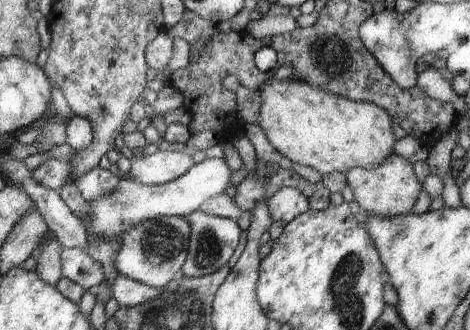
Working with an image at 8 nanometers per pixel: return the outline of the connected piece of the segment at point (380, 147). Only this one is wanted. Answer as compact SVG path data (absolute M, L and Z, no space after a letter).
M296 79L275 80L259 87L262 103L261 120L258 125L264 130L270 145L292 163L300 163L316 169L321 175L332 172L346 173L352 168L371 170L378 168L395 151L396 137L392 131L392 117L387 110L370 102L357 102L329 94Z

